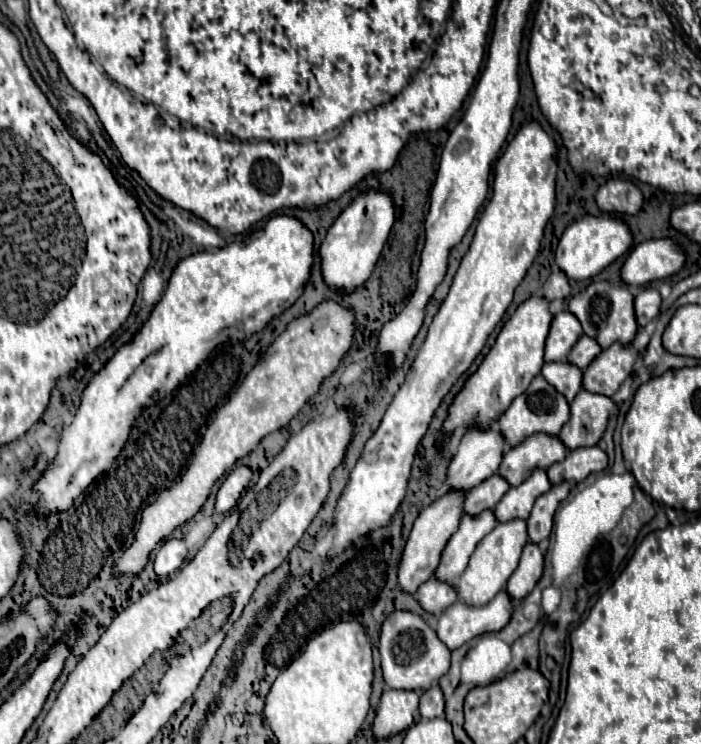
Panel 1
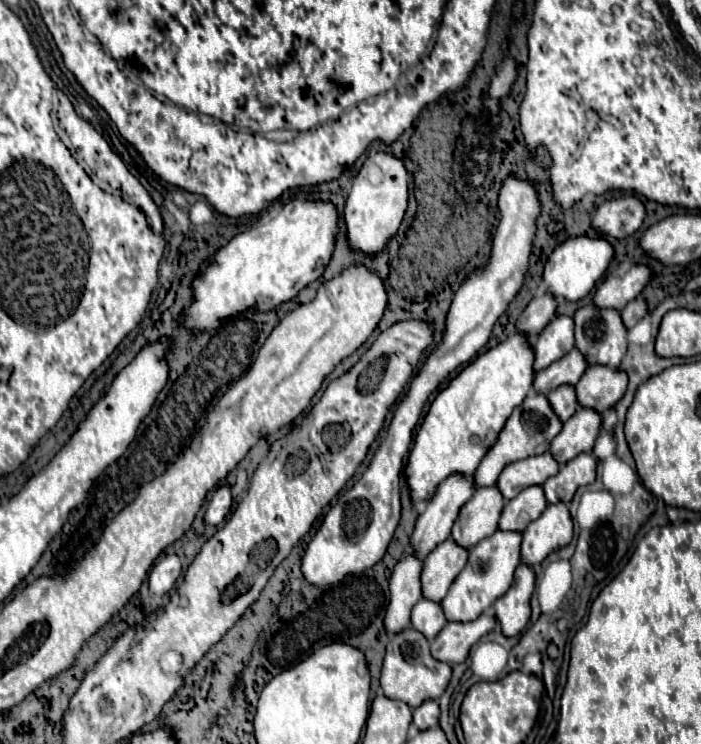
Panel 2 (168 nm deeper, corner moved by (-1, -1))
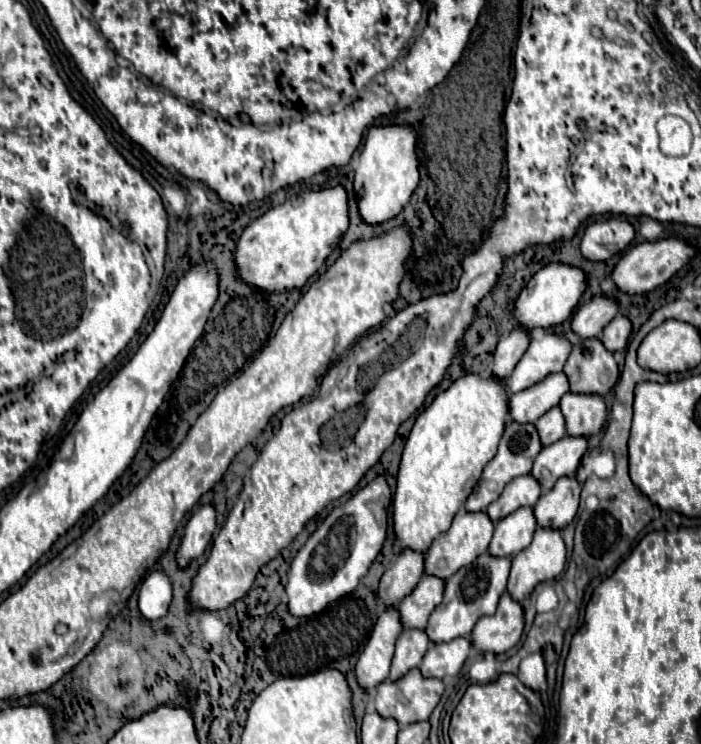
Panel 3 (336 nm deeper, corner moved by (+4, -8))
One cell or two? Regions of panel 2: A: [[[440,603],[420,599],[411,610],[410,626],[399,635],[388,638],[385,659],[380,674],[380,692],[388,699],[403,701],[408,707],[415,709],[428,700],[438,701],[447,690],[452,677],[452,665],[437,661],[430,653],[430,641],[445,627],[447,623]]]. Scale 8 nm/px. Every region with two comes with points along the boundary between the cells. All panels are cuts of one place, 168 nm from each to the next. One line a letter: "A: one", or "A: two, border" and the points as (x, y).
A: two, border (410, 626), (418, 630), (429, 641)

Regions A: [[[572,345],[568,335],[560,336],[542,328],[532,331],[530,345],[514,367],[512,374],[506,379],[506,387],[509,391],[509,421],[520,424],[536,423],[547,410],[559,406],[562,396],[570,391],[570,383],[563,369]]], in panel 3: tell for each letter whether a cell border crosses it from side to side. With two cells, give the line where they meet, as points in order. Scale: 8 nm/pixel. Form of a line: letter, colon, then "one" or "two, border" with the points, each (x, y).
A: two, border (562, 372), (550, 373), (528, 388), (509, 393)

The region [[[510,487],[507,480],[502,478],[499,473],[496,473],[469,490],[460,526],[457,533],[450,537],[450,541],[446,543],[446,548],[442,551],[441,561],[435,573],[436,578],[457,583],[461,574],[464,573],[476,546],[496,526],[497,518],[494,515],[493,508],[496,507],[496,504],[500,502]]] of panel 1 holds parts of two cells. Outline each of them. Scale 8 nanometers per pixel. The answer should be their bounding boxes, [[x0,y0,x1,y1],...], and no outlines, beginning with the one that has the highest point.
[[464,473,510,515],[436,510,497,583]]

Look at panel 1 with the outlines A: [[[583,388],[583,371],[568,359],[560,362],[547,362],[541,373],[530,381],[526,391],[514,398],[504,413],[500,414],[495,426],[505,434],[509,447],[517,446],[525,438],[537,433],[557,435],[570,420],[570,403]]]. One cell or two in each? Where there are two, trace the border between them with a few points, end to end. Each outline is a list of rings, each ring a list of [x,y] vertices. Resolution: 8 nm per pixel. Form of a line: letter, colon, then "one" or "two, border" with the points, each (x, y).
A: two, border (541, 373), (555, 387), (569, 403)

